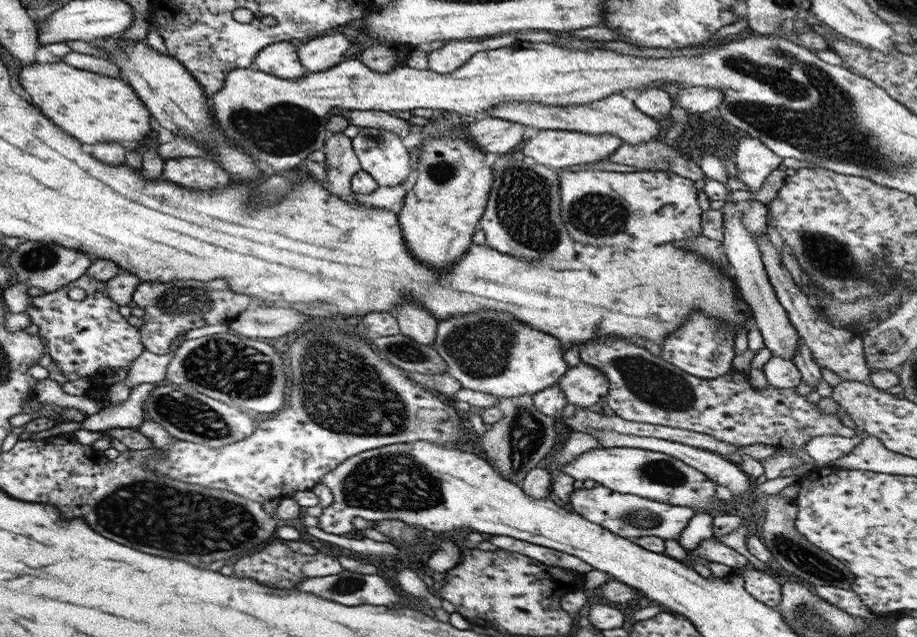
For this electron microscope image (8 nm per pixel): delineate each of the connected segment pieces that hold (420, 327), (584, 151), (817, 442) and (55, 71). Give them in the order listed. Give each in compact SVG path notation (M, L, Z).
M401 304L397 310L397 324L403 336L423 346L432 346L435 338L435 320L415 304Z
M541 130L525 140L517 156L532 159L549 168L563 168L575 164L591 164L607 158L622 145L621 139L611 134L587 134L568 130Z
M819 435L809 438L803 445L804 452L816 464L816 468L821 468L828 463L832 464L835 460L848 456L851 449L861 441L859 435L847 438L837 435Z
M59 61L39 64L33 62L29 66L23 66L19 72L19 82L25 88L29 100L41 110L47 120L83 144L109 140L138 142L151 130L149 110L124 79L79 70Z

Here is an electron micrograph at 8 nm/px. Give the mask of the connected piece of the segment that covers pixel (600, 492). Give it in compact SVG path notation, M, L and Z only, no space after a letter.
M595 486L590 490L579 488L569 494L568 508L575 514L579 514L581 519L594 523L599 527L619 535L621 538L639 538L641 536L656 536L663 540L675 540L685 529L688 520L697 512L693 509L673 506L647 498L640 498L633 494L620 494L604 488Z

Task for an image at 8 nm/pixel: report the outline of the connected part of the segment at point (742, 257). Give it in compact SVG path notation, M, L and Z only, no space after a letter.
M724 201L720 212L722 214L723 239L720 241L722 251L727 258L728 266L733 268L733 278L735 284L739 286L739 292L743 300L749 304L749 310L753 314L753 320L757 322L757 330L762 336L764 347L769 350L771 356L779 356L787 360L793 360L797 346L799 346L799 337L796 330L787 322L785 310L779 306L769 282L760 257L758 246L749 231L741 223L741 211L733 201Z

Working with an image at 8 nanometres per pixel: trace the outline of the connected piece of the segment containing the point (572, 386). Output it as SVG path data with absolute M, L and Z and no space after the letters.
M583 362L568 367L557 383L567 404L577 404L586 409L598 408L608 389L603 374L595 366Z

